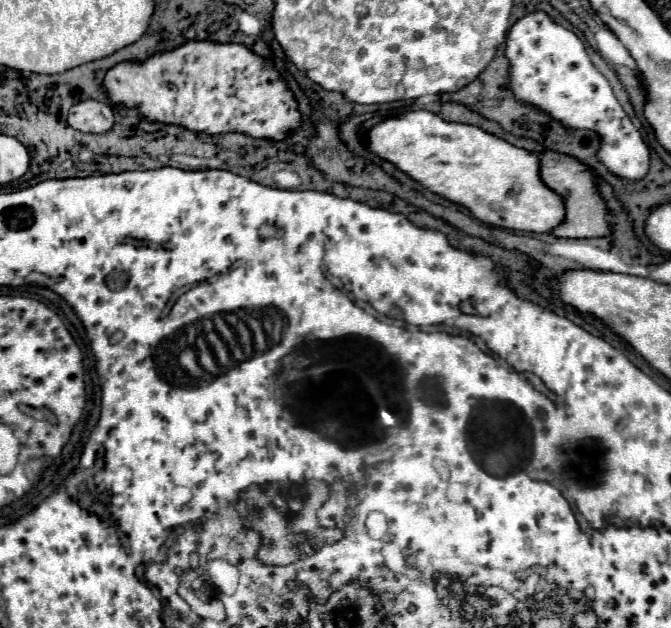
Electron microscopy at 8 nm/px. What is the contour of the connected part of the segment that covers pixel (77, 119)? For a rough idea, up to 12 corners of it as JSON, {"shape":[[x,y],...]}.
{"shape":[[96,100],[70,108],[68,124],[102,134],[113,127],[114,108]]}

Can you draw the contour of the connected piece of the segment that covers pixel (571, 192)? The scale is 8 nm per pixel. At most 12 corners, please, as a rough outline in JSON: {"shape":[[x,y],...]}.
{"shape":[[542,154],[544,184],[566,204],[554,236],[612,232],[594,172],[568,154]]}

